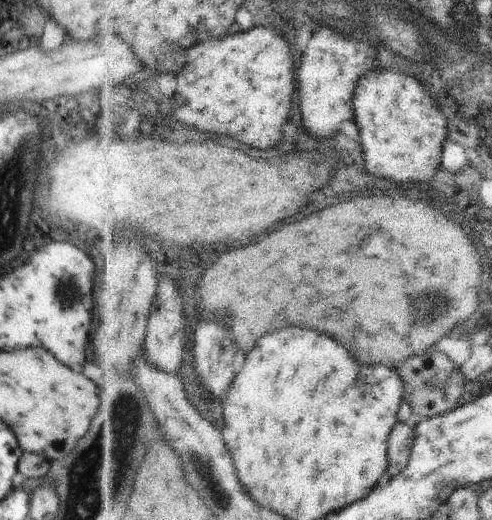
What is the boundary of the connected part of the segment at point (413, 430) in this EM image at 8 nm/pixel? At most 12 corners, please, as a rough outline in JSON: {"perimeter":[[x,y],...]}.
{"perimeter":[[414,420],[398,422],[389,440],[389,473],[400,476],[417,441]]}

